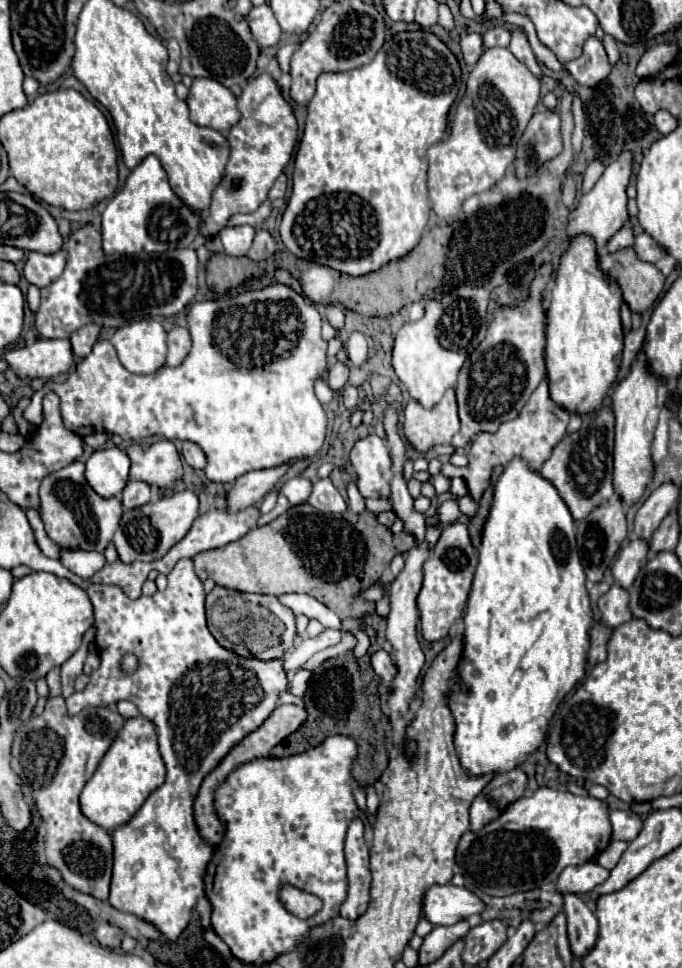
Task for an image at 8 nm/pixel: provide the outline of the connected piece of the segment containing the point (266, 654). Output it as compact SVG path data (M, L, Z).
M215 586L205 600L207 624L217 642L235 654L253 658L281 658L283 652L295 642L295 616L275 596L249 594Z

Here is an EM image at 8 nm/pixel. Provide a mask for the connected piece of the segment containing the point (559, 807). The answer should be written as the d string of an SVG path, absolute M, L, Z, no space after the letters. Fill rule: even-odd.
M547 786L537 788L531 796L521 796L511 802L501 816L485 824L479 832L467 830L457 844L457 870L463 874L467 886L475 886L489 896L511 896L533 888L551 886L563 868L585 864L595 858L601 848L611 840L611 824L607 804L591 796L575 796L571 792L559 792Z

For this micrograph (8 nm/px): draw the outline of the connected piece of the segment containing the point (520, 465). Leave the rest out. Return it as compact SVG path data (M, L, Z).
M515 456L505 466L505 470L501 472L501 476L495 484L491 510L489 510L489 516L487 516L487 522L485 522L483 534L481 534L479 566L477 566L477 572L473 578L473 588L471 588L469 602L467 602L467 614L463 620L465 620L465 650L463 650L463 658L459 662L459 676L463 680L463 684L469 688L469 692L455 692L455 694L451 694L451 700L449 700L451 712L455 714L455 726L457 726L455 748L457 748L463 768L471 776L479 776L479 774L487 774L487 772L505 772L505 770L511 770L517 764L521 764L545 740L547 724L553 718L557 706L561 704L565 694L571 688L575 688L575 684L583 678L585 658L587 658L587 648L589 648L589 626L593 620L589 596L585 590L585 572L583 572L583 566L581 566L581 560L577 554L573 516L571 516L569 508L565 506L563 498L559 496L559 492L555 490L555 486L547 478L543 478L537 470L531 470L529 464L521 456Z

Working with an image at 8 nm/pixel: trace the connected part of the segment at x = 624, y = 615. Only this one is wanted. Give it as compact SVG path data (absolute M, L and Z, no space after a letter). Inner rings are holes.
M611 586L609 592L605 592L599 598L599 612L601 612L601 624L607 628L617 628L631 620L631 612L627 610L627 590L621 586Z

